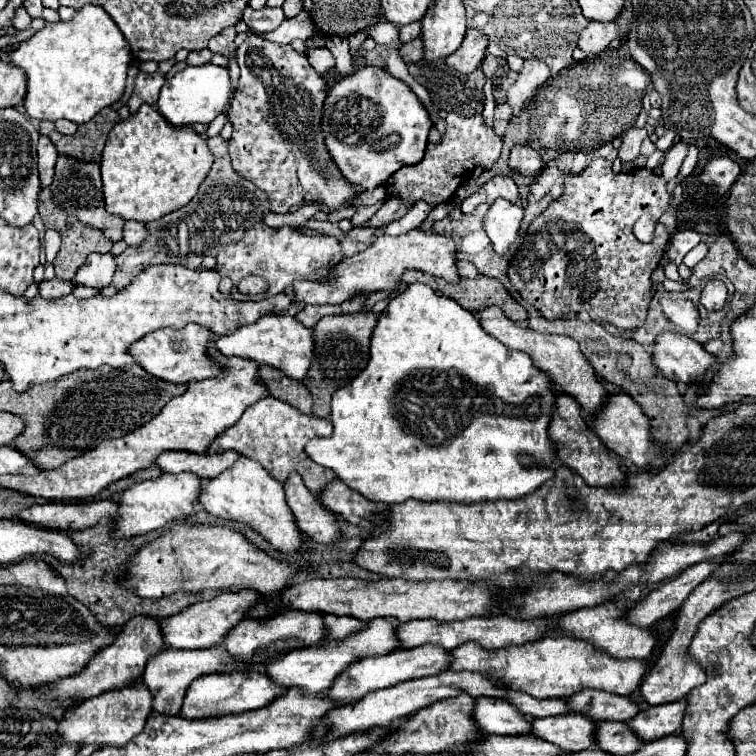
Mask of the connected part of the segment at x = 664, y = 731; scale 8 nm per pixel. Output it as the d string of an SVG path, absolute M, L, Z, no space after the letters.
M678 700L662 706L650 706L646 710L640 710L626 724L640 740L646 742L668 734L676 734L682 724L684 710L686 710L686 700Z

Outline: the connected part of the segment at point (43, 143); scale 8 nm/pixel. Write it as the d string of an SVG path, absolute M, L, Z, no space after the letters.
M40 136L40 142L38 142L38 172L40 172L42 186L50 186L56 158L58 158L58 152L56 152L56 146L52 144L52 140L48 136Z

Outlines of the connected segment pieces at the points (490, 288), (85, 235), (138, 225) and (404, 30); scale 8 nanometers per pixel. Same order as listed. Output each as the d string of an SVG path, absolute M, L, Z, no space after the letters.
M406 270L402 276L402 284L412 284L412 282L422 282L432 286L440 296L448 296L454 298L462 308L470 310L470 312L478 312L484 310L486 306L498 306L502 308L502 312L518 322L518 324L526 324L528 312L524 310L524 306L520 306L510 292L496 280L496 278L488 278L488 276L476 276L476 278L464 278L462 282L450 284L438 276L430 276L422 270Z
M40 194L38 214L40 214L40 218L44 220L46 228L54 228L56 232L60 232L62 248L60 248L60 252L58 252L58 258L54 260L56 278L60 278L60 280L72 280L74 274L76 274L76 270L86 262L88 254L92 254L92 252L110 252L110 248L112 248L112 240L110 240L110 238L106 238L100 230L90 228L90 226L78 222L78 220L72 218L72 216L66 216L64 210L60 210L60 208L52 202L52 196L50 196L50 194Z
M126 220L126 226L124 226L124 242L128 246L136 246L140 244L142 240L146 238L146 228L142 222L136 222L136 220Z
M412 22L412 24L406 24L400 28L400 42L402 44L406 44L418 36L420 36L420 22Z

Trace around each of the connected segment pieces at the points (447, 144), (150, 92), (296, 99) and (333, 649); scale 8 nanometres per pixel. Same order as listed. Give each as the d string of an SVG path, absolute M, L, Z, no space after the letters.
M448 114L446 116L446 132L442 134L438 144L428 144L424 160L414 166L404 166L398 172L394 172L384 188L392 196L400 196L402 202L412 208L418 200L424 200L430 208L436 208L440 204L448 204L454 200L458 188L470 178L474 168L488 170L500 156L502 150L502 138L494 132L492 126L484 122L484 116L458 116Z
M140 72L136 76L136 86L134 86L134 94L128 100L128 110L136 112L140 108L140 104L156 104L158 100L158 92L164 86L164 76L154 72L154 74L146 74Z
M250 32L238 46L236 58L240 64L240 84L228 110L228 118L234 124L234 134L230 138L230 156L234 170L268 192L270 210L280 214L286 214L290 208L298 208L306 202L324 202L330 208L338 208L350 200L356 188L348 184L334 166L330 154L326 152L324 136L320 130L326 82L310 66L308 58L304 54L298 54L290 44L270 42L256 32Z
M374 618L366 630L352 634L350 638L346 638L340 644L330 644L330 646L314 646L314 648L304 648L304 650L292 650L284 656L280 656L278 660L272 660L266 664L266 676L282 688L298 688L304 694L320 694L326 688L330 688L332 680L338 676L338 672L342 672L342 668L346 668L350 662L354 662L356 658L364 658L364 656L378 656L378 654L390 654L392 650L398 648L398 642L394 638L394 630L396 630L398 622L390 618Z

